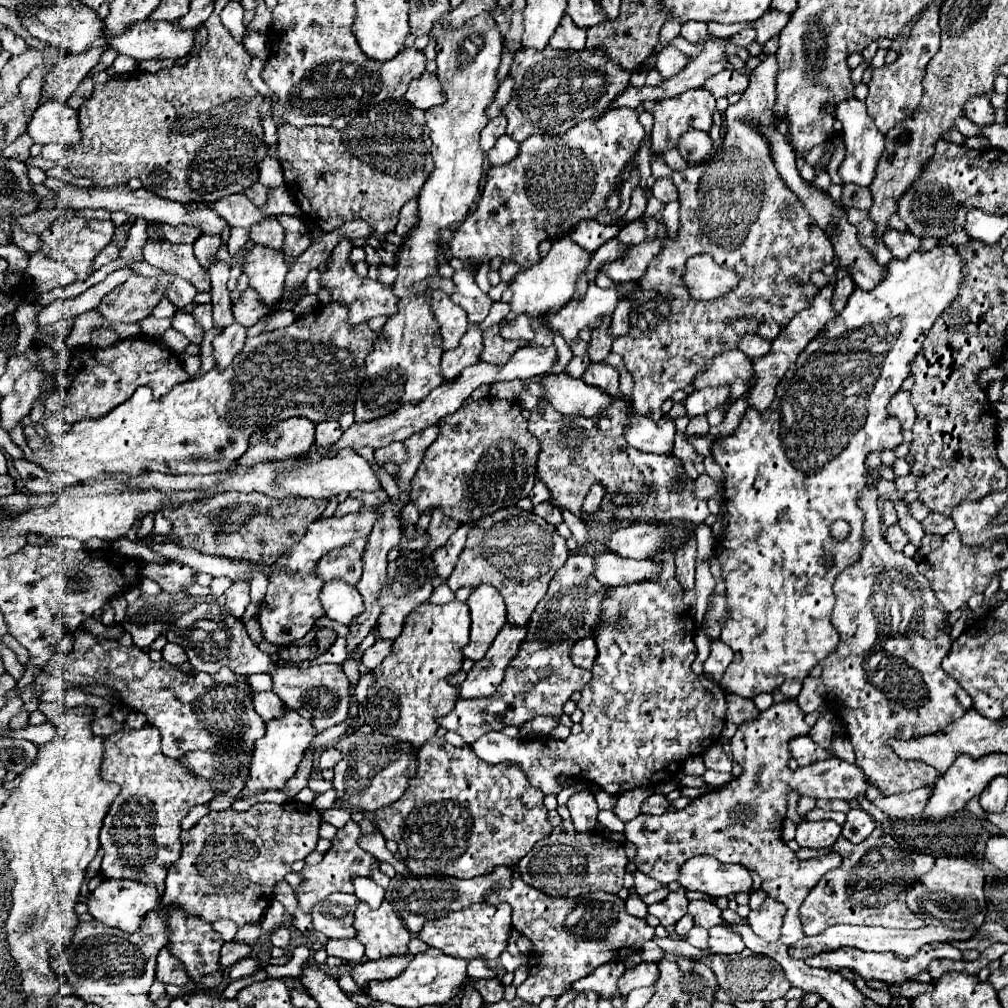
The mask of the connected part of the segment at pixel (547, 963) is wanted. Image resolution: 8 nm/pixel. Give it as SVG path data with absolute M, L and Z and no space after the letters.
M516 866L512 868L510 888L494 888L490 894L484 894L484 900L492 904L508 902L512 906L512 928L534 944L528 958L528 978L518 986L518 998L530 1004L540 1004L546 996L562 996L576 980L592 974L600 964L630 954L654 938L654 928L646 920L630 916L624 900L616 894L598 890L578 898L552 898L528 886Z

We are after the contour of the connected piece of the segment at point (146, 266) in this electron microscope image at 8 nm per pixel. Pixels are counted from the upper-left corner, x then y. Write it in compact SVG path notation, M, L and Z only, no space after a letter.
M142 261L142 262L132 262L132 264L128 264L130 268L136 270L136 272L145 277L154 277L160 275L162 271L157 268L154 268L149 263Z

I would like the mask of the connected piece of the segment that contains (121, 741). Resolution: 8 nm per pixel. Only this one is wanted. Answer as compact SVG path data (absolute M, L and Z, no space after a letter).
M150 724L140 730L124 728L122 732L106 738L102 778L116 782L122 788L100 830L104 876L154 882L162 894L166 870L182 850L180 820L186 818L196 804L212 800L214 794L210 792L210 786L206 786L206 782L194 782L178 762L160 752L158 728Z

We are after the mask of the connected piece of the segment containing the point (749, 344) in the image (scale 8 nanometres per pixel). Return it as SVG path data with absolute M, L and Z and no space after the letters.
M744 334L738 342L738 350L742 350L748 358L760 358L762 354L770 352L770 342L756 334Z

